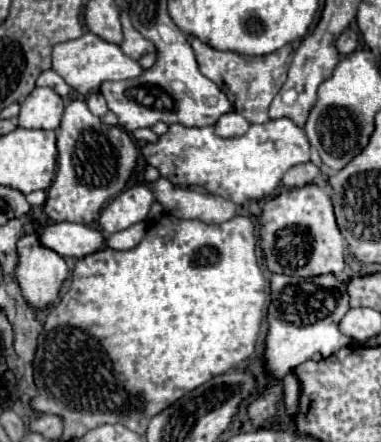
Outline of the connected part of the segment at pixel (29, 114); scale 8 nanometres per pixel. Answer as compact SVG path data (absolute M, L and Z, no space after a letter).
M35 88L19 112L19 126L23 128L45 128L55 130L63 116L63 100L51 88Z

